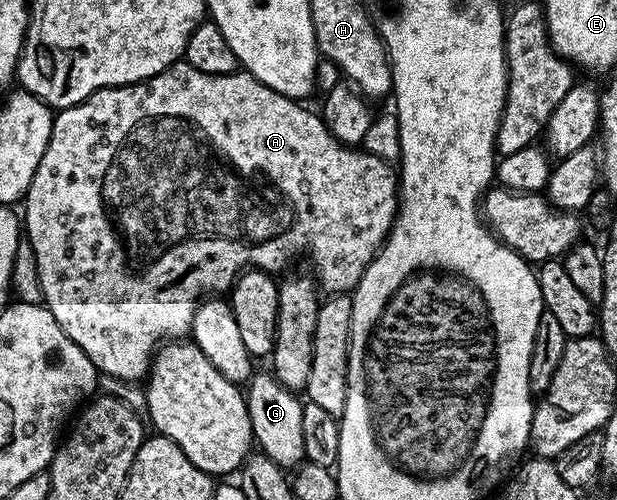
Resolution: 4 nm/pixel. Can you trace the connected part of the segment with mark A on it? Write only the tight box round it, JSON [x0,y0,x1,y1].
[23,63,399,383]

